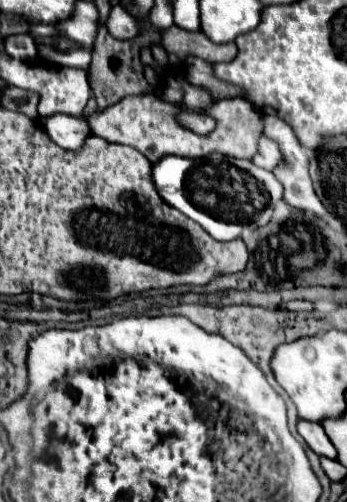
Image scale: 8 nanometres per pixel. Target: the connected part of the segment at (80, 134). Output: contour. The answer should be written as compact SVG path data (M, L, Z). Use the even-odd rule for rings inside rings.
M53 115L51 119L41 119L41 125L49 133L49 137L63 149L79 149L87 133L87 119L75 119L71 115Z

